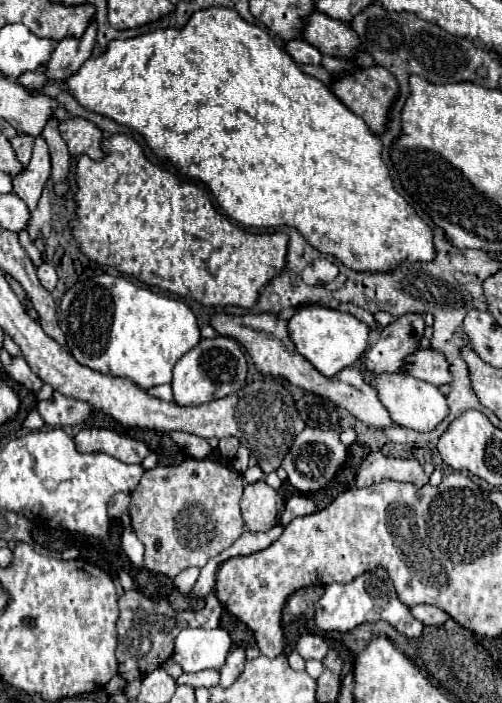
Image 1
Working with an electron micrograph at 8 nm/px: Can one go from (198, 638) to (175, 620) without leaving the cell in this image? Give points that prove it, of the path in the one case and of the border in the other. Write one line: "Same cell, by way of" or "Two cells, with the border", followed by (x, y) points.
Two cells, with the border (172, 658), (175, 639), (183, 629), (189, 627), (200, 627), (205, 629), (220, 628)

